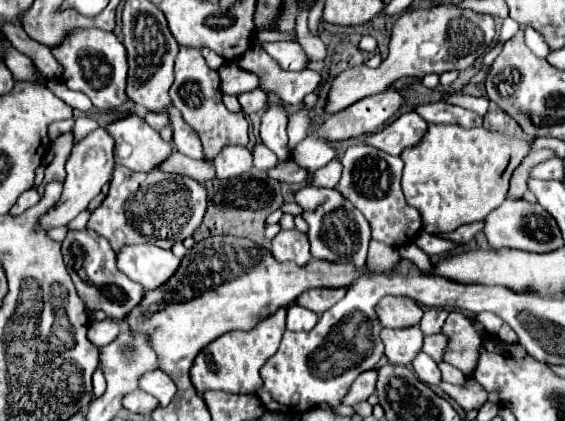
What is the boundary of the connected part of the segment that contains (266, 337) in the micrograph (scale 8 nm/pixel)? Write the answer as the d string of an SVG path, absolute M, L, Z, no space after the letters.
M278 309L264 317L254 329L250 331L230 331L212 341L202 349L202 353L194 359L190 369L190 379L196 391L202 395L208 389L226 391L226 393L256 393L262 387L260 367L268 361L270 355L278 351L282 333L286 329L286 309Z

